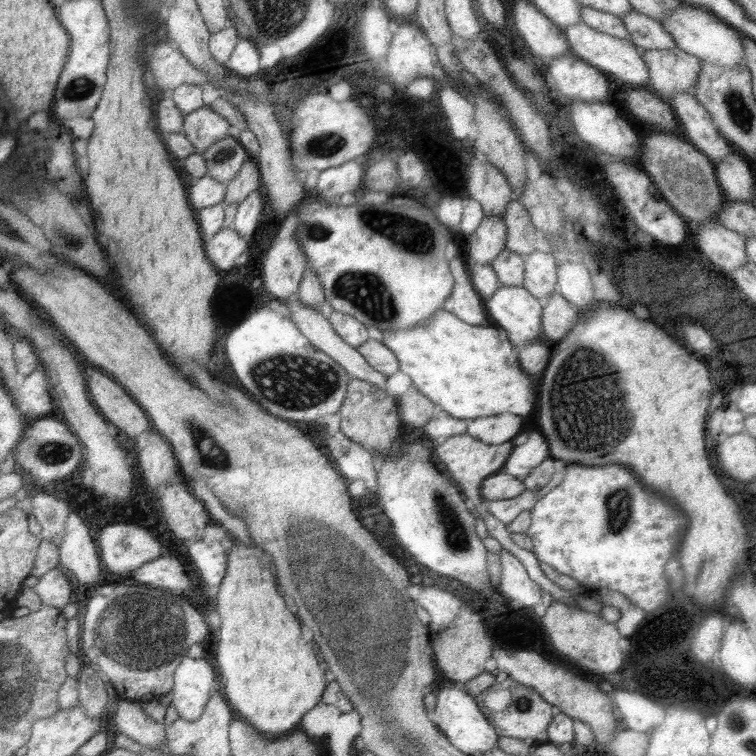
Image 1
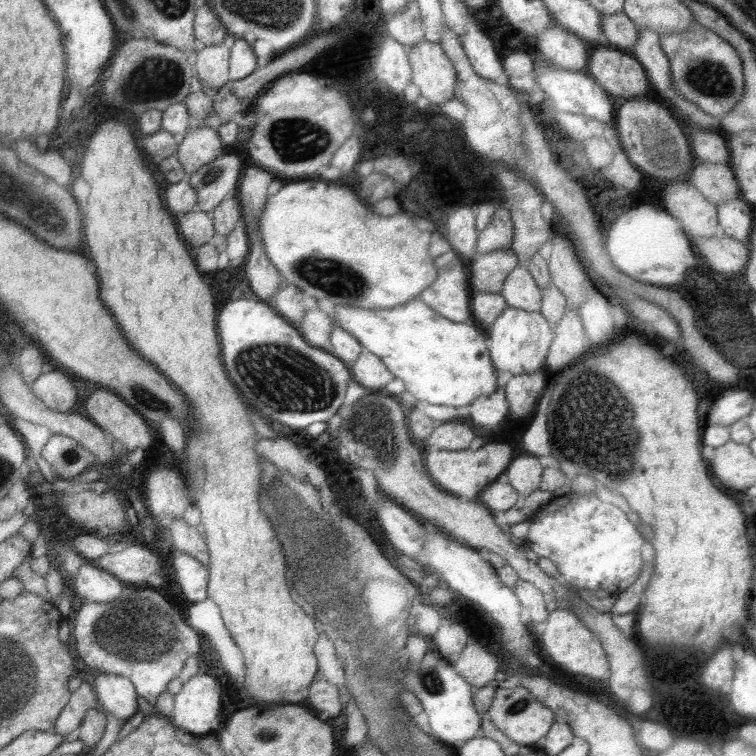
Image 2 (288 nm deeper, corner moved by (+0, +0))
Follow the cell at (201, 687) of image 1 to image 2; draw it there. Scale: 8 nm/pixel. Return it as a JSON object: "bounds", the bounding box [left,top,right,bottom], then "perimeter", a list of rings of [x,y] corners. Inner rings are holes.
{"bounds":[171,668,221,736],"perimeter":[[[207,668],[199,670],[181,690],[175,694],[173,720],[171,724],[177,730],[185,730],[191,736],[211,734],[209,724],[219,716],[221,710],[221,688],[213,674]]]}

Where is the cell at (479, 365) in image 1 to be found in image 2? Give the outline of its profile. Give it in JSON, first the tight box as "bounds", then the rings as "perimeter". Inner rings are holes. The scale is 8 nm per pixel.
{"bounds":[335,296,497,406],"perimeter":[[[419,296],[399,308],[391,310],[359,310],[335,306],[335,322],[337,328],[343,328],[351,334],[369,354],[381,358],[381,364],[393,374],[393,378],[405,382],[405,390],[411,392],[417,400],[425,400],[429,404],[447,404],[447,406],[467,406],[475,398],[493,396],[497,392],[497,374],[491,366],[489,358],[489,334],[477,324],[459,324],[447,320],[439,312],[431,310]]]}

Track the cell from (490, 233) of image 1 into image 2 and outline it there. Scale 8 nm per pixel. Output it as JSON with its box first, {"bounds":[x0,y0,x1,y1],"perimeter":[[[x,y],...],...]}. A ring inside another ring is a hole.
{"bounds":[469,248,519,292],"perimeter":[[[499,248],[475,256],[471,262],[469,286],[473,292],[501,292],[507,274],[519,264],[513,248]]]}

